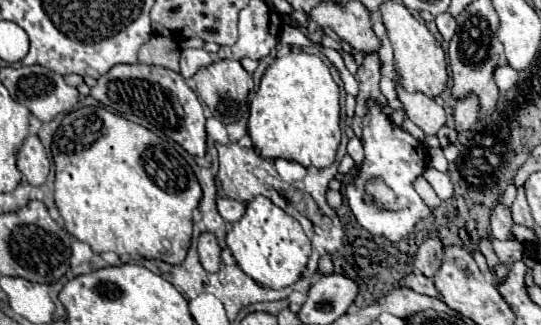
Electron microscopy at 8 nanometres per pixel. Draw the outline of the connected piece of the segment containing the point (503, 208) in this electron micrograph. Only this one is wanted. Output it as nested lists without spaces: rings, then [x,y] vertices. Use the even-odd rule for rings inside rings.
[[[511,184],[507,186],[503,198],[491,210],[491,236],[497,240],[511,240],[513,238],[513,218],[511,218],[511,204],[515,200],[517,188]]]

